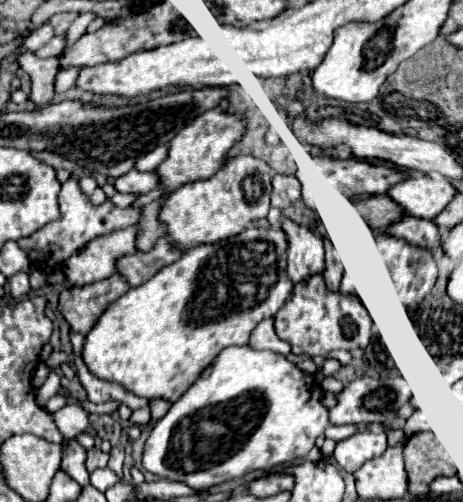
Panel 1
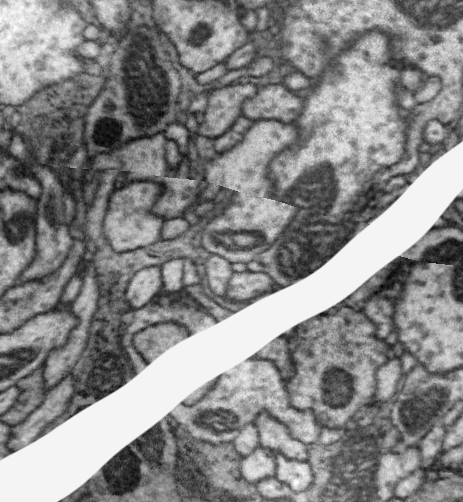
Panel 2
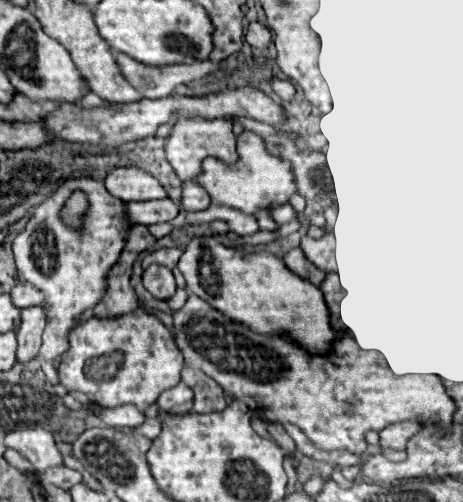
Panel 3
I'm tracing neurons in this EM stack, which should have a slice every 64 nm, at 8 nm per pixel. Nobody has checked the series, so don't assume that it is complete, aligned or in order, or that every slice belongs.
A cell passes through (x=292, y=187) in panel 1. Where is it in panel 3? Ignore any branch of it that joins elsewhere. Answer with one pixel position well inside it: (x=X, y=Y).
(x=170, y=257)

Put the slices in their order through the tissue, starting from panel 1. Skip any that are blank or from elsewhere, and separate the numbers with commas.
1, 2, 3

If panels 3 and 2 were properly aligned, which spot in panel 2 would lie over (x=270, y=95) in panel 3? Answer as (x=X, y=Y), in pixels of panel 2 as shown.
(x=50, y=126)

